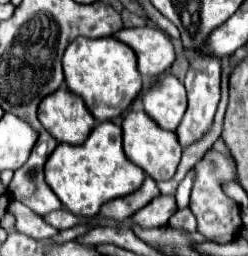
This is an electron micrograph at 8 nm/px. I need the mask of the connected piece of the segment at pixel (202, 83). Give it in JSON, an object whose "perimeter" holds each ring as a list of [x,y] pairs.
{"perimeter":[[[199,60],[199,64],[191,64],[187,76],[185,76],[185,88],[187,88],[187,96],[189,96],[189,108],[177,128],[177,138],[179,144],[183,148],[191,146],[193,142],[201,140],[213,124],[213,116],[219,104],[219,96],[221,96],[221,62],[219,60]]]}

